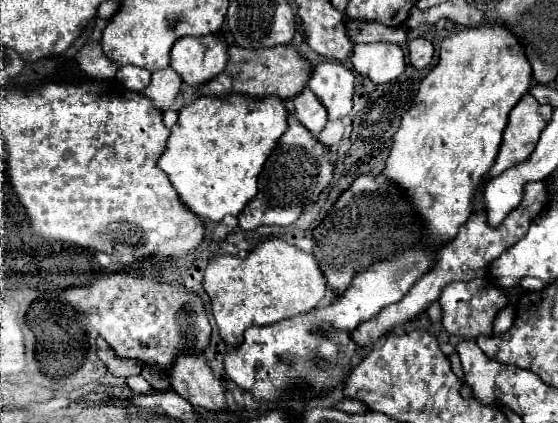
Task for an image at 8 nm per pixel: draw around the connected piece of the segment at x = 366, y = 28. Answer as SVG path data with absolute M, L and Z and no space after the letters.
M348 18L348 36L354 38L352 44L364 44L364 42L394 42L404 44L406 42L406 26L390 28L390 26L376 26L376 22L352 22Z

